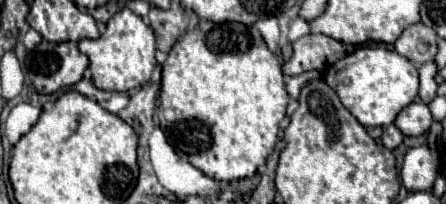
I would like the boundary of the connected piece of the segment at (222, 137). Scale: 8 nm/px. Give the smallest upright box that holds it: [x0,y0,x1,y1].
[158,23,288,181]

